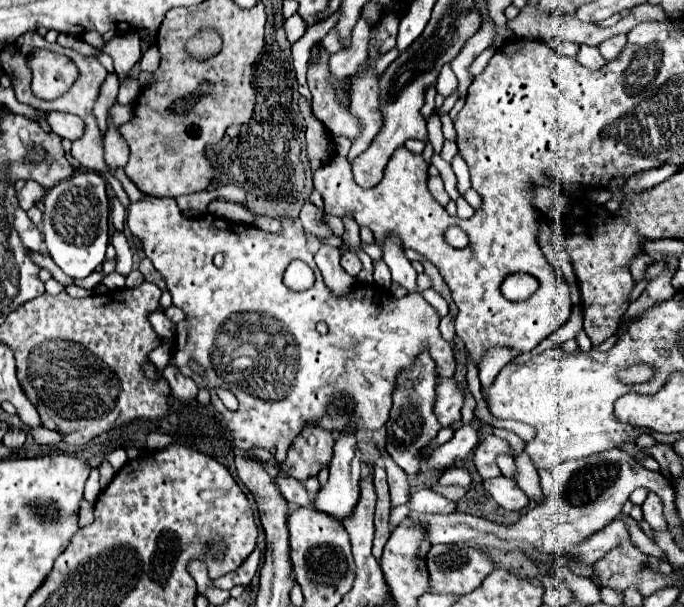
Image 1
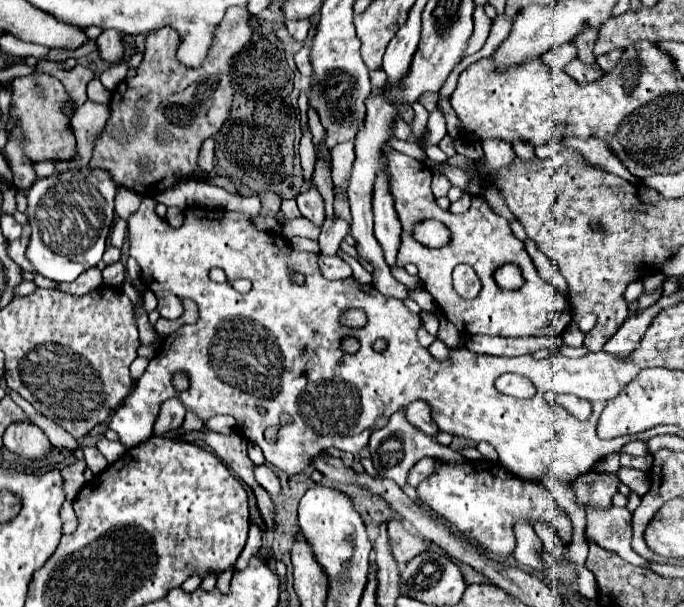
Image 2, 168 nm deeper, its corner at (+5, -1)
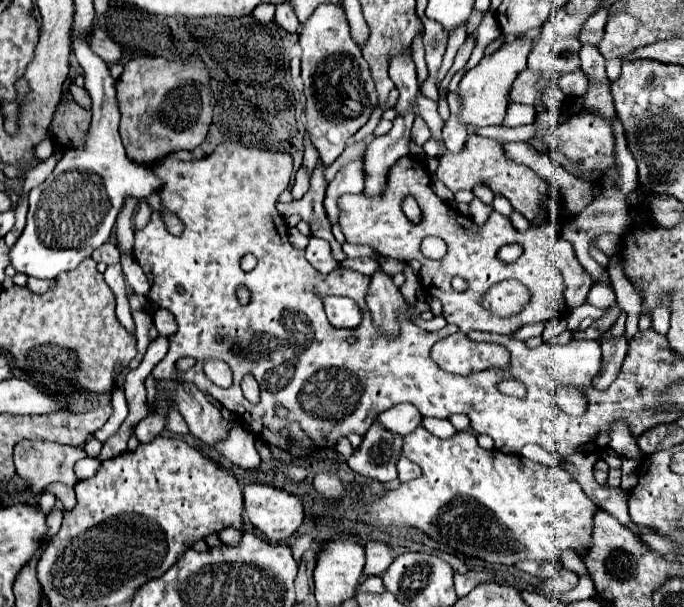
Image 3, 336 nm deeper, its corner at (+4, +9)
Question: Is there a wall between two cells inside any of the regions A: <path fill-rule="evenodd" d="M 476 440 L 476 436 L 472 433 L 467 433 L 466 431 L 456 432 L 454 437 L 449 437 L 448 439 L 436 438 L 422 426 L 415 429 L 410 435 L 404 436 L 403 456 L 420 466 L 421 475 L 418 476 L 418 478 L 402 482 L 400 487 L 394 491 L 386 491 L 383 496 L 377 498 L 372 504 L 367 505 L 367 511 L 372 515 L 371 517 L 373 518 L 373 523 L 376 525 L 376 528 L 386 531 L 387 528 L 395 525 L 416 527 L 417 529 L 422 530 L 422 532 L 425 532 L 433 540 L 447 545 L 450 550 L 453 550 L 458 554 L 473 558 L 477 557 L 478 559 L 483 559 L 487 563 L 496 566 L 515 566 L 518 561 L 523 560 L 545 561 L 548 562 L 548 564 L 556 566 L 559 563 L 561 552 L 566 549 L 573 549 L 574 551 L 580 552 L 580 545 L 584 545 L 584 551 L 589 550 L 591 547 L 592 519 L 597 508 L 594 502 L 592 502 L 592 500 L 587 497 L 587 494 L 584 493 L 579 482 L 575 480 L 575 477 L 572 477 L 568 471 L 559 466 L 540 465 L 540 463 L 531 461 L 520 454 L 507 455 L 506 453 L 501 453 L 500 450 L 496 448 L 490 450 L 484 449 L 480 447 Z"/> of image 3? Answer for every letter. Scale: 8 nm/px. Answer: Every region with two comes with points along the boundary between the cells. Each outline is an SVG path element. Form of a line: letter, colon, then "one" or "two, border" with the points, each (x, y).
A: one

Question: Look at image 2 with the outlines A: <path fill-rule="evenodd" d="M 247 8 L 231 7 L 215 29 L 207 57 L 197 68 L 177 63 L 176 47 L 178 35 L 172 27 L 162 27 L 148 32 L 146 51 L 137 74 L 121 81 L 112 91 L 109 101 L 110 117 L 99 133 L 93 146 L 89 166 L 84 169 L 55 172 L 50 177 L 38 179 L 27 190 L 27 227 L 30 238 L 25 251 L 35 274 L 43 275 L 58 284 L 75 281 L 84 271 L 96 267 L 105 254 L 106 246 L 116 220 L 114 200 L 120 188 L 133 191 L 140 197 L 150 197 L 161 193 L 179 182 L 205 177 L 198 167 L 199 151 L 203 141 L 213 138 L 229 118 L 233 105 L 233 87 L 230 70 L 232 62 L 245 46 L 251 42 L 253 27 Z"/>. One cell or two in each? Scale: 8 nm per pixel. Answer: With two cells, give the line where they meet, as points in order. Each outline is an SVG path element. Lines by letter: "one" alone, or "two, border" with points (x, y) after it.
A: two, border (88, 167), (104, 168), (120, 187)

